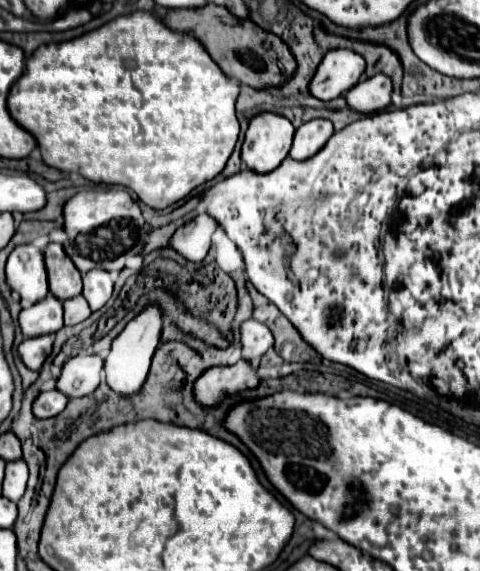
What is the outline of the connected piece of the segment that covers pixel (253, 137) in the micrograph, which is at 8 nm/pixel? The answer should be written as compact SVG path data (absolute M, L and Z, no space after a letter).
M259 113L249 121L241 157L253 171L265 173L279 167L287 157L295 127L291 121L277 113Z

